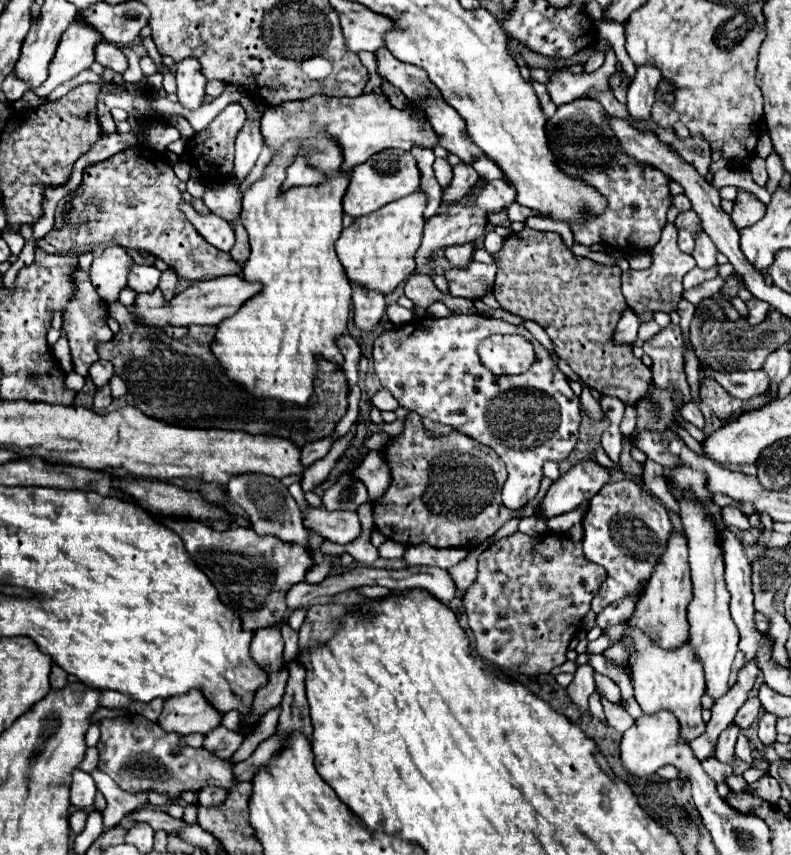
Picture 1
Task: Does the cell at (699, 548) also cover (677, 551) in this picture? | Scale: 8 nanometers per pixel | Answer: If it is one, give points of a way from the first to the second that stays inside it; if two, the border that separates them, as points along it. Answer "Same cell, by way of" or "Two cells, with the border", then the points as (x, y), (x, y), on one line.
Two cells, with the border (685, 535), (689, 549), (689, 566), (693, 585), (693, 599), (687, 608), (690, 630)

